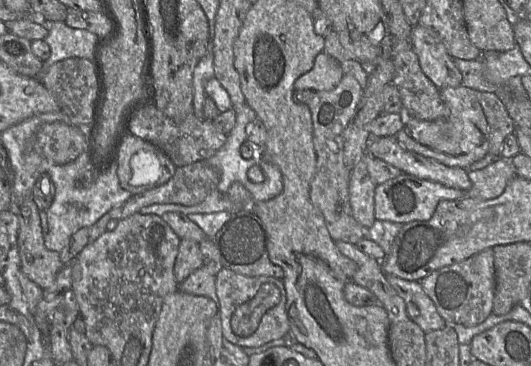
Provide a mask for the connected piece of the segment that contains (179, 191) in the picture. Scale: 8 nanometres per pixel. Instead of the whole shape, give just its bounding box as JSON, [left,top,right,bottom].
[89,161,220,243]

